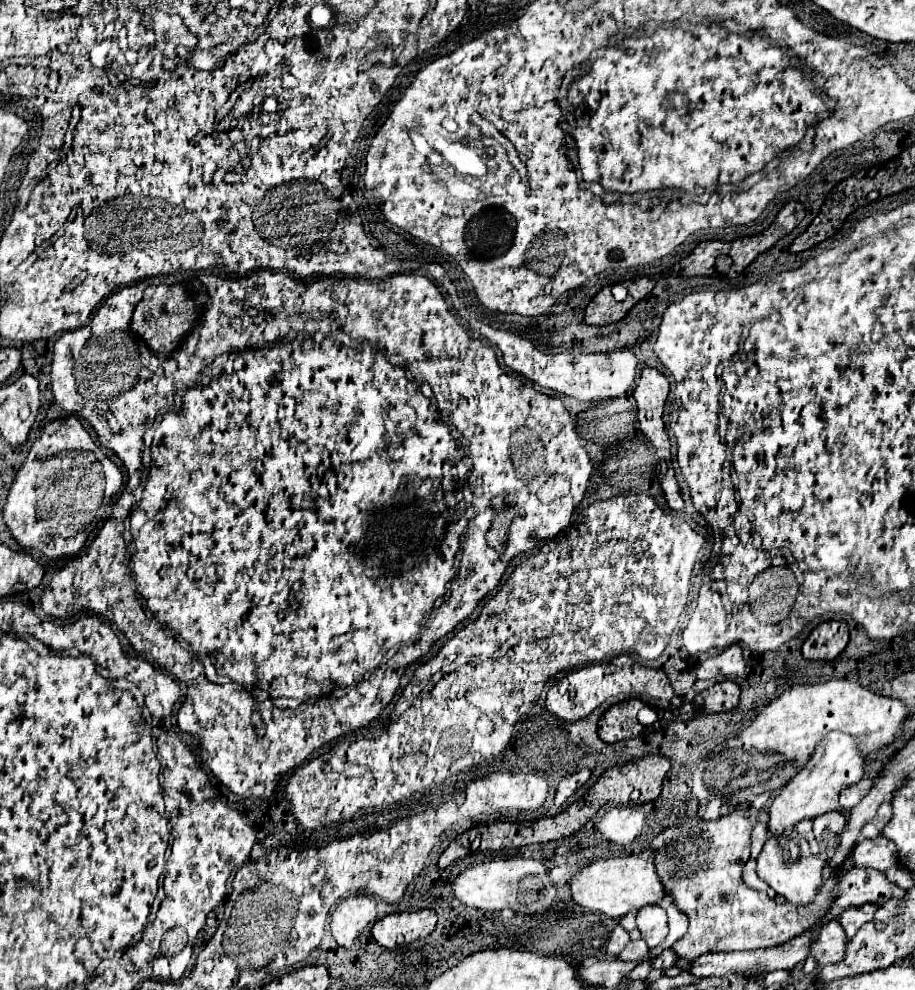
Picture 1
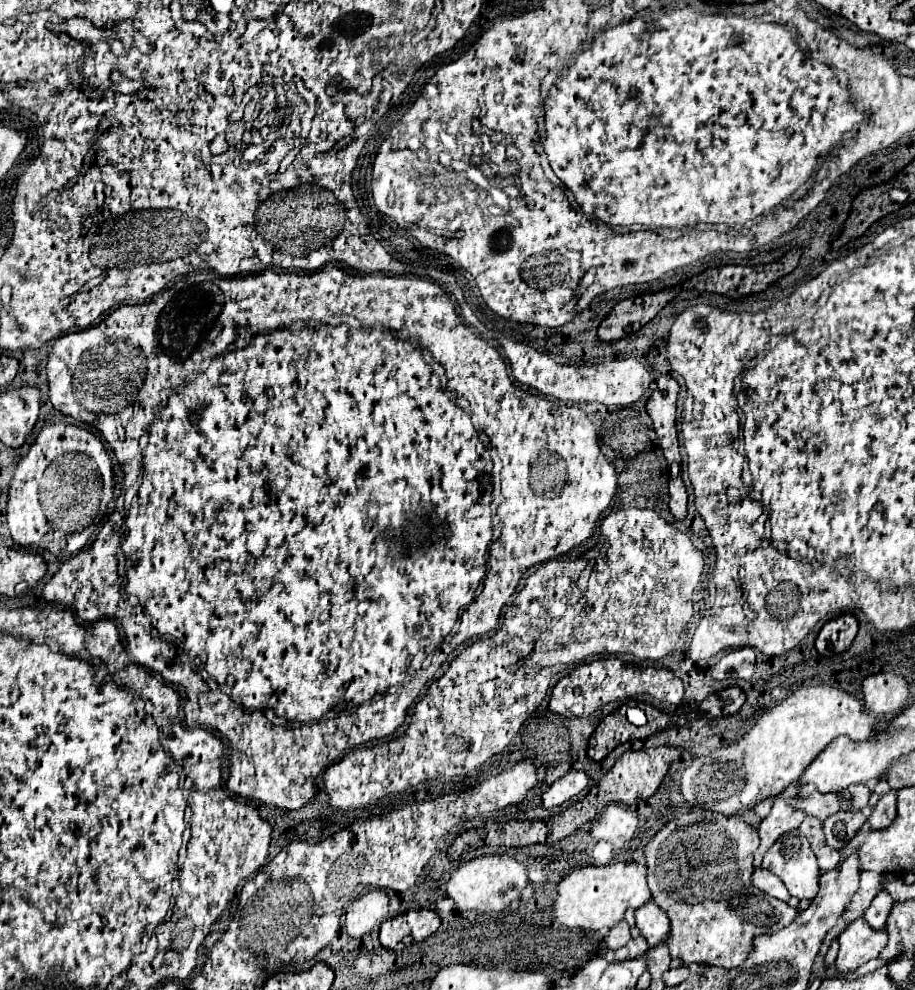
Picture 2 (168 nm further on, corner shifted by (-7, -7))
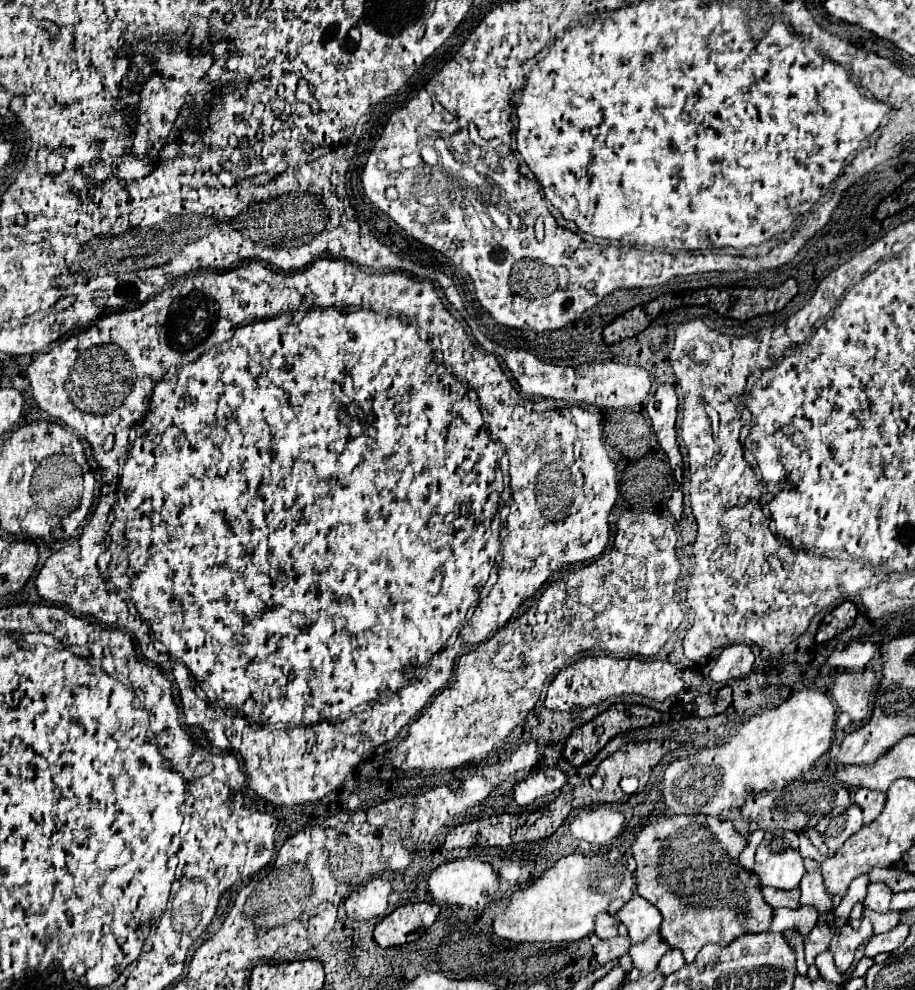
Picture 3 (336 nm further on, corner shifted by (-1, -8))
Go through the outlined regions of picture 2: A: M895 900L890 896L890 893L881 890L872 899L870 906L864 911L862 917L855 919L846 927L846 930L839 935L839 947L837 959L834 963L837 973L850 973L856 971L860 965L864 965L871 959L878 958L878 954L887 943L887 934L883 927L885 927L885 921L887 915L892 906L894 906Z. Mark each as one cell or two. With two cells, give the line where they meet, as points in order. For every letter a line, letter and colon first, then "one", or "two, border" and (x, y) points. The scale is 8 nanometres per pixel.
A: two, border (862, 917), (872, 928), (883, 928)

